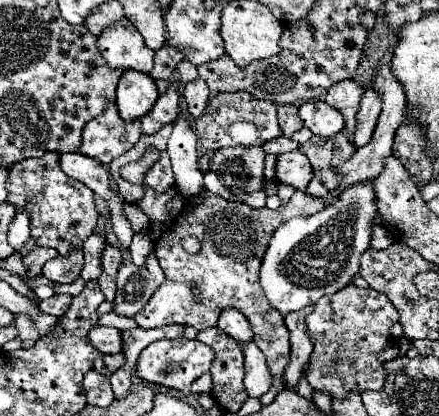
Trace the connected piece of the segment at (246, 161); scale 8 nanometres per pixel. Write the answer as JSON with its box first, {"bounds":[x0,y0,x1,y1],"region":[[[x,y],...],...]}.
{"bounds":[205,147,265,201],"region":[[[261,147],[219,149],[211,159],[205,189],[227,201],[243,201],[249,193],[263,189],[265,151]]]}

